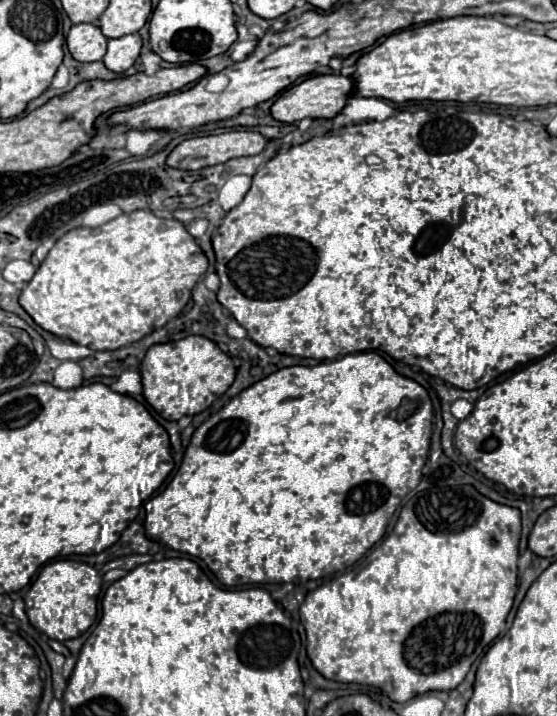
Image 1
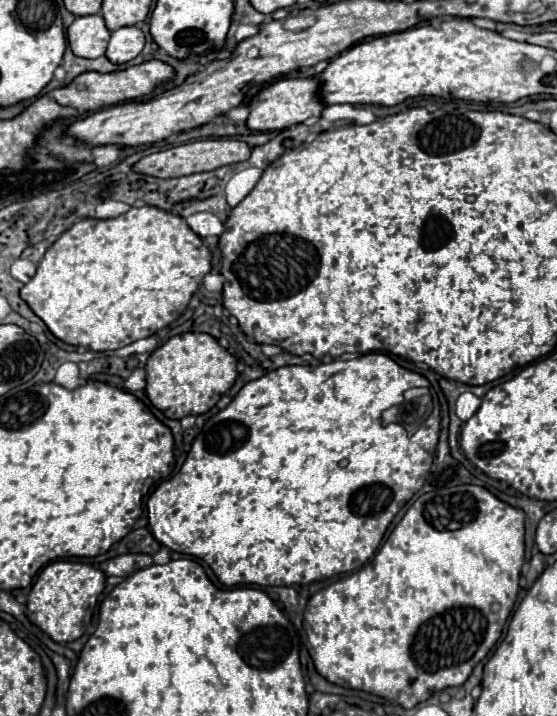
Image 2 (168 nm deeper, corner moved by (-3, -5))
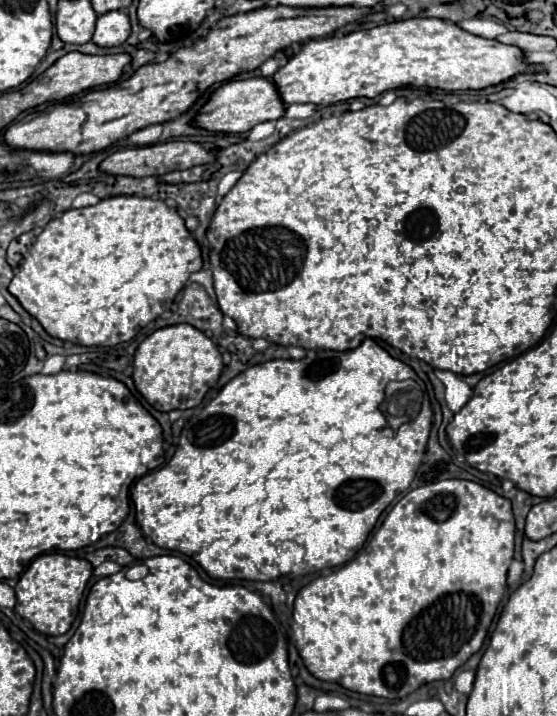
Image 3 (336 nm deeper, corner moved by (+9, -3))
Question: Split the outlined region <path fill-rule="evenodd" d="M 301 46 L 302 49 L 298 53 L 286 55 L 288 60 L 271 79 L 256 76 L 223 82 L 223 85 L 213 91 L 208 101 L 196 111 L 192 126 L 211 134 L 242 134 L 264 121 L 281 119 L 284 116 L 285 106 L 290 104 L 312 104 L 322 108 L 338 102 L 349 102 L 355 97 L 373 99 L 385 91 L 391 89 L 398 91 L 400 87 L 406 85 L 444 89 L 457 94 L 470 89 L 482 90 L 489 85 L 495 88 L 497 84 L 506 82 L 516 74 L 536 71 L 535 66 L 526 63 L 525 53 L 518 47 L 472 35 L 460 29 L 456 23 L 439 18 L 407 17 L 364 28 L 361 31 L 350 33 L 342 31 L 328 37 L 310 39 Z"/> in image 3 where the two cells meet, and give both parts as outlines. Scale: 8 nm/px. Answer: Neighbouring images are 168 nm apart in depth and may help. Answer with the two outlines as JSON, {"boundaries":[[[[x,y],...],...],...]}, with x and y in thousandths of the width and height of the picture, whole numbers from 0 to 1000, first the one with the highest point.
{"boundaries":[[[[731,24],[648,43],[614,43],[589,52],[557,54],[540,64],[535,74],[513,77],[517,84],[487,108],[512,148],[560,145],[578,151],[607,142],[627,142],[637,135],[670,138],[691,127],[715,127],[729,119],[797,124],[820,131],[844,124],[865,126],[878,119],[889,123],[892,117],[908,115],[926,103],[962,99],[961,92],[944,88],[943,74],[930,66],[847,49],[826,41],[819,32],[788,25]]],[[[472,106],[415,110],[382,127],[366,147],[352,155],[345,176],[379,187],[434,187],[474,169],[501,168],[510,162],[512,144],[487,110]]]]}

